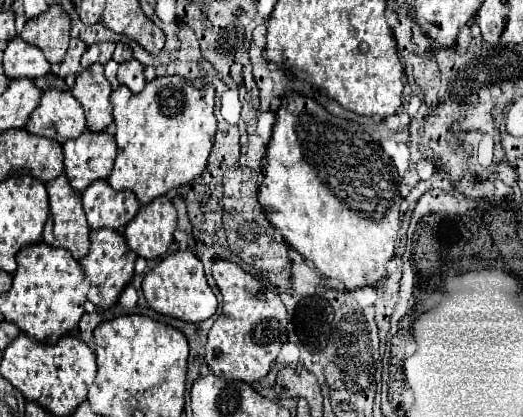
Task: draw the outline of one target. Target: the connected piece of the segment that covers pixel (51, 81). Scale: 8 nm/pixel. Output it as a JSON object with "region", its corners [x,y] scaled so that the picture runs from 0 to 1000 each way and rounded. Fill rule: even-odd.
{"region":[[[86,180],[86,185],[78,185],[78,189],[67,189],[67,204],[78,213],[78,218],[90,218],[90,213],[101,213],[101,209],[109,209],[109,213],[128,213],[128,204],[124,204],[124,194],[117,189],[117,185],[109,185],[109,180]]]}

